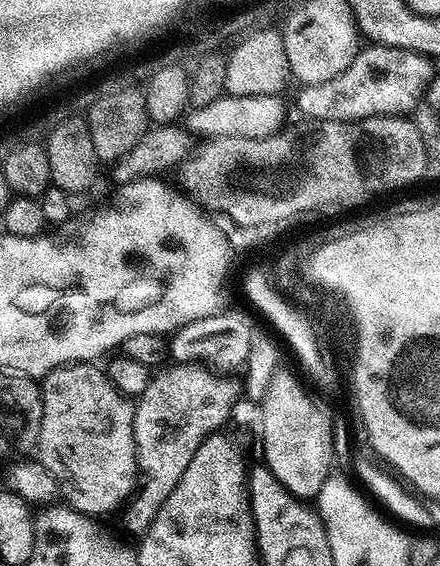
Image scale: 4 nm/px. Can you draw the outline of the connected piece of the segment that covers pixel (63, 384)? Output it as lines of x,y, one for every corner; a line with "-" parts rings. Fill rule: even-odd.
89,361
67,363
64,367
55,368
43,376
39,386
43,401
39,462
57,478
64,492
64,502
74,511
90,517
103,515
117,506
120,508
132,496
139,479
133,440
134,404
117,392
102,368
100,371

